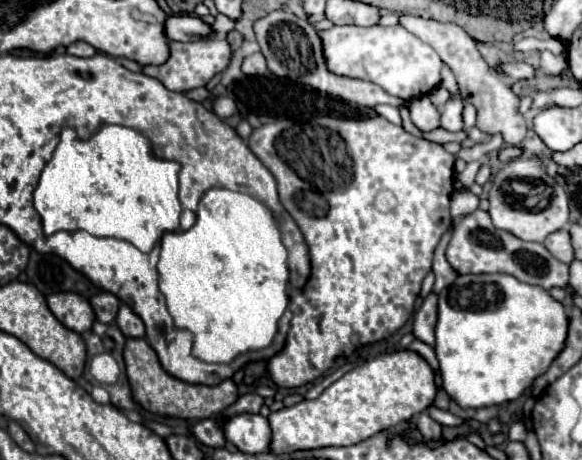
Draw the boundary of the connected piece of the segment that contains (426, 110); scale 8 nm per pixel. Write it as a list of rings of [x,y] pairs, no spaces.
[[[423,95],[421,99],[419,99],[419,97],[413,99],[409,111],[411,111],[411,121],[413,121],[413,125],[415,125],[419,131],[427,133],[427,131],[433,131],[433,129],[439,127],[439,109],[437,109],[425,95]]]

